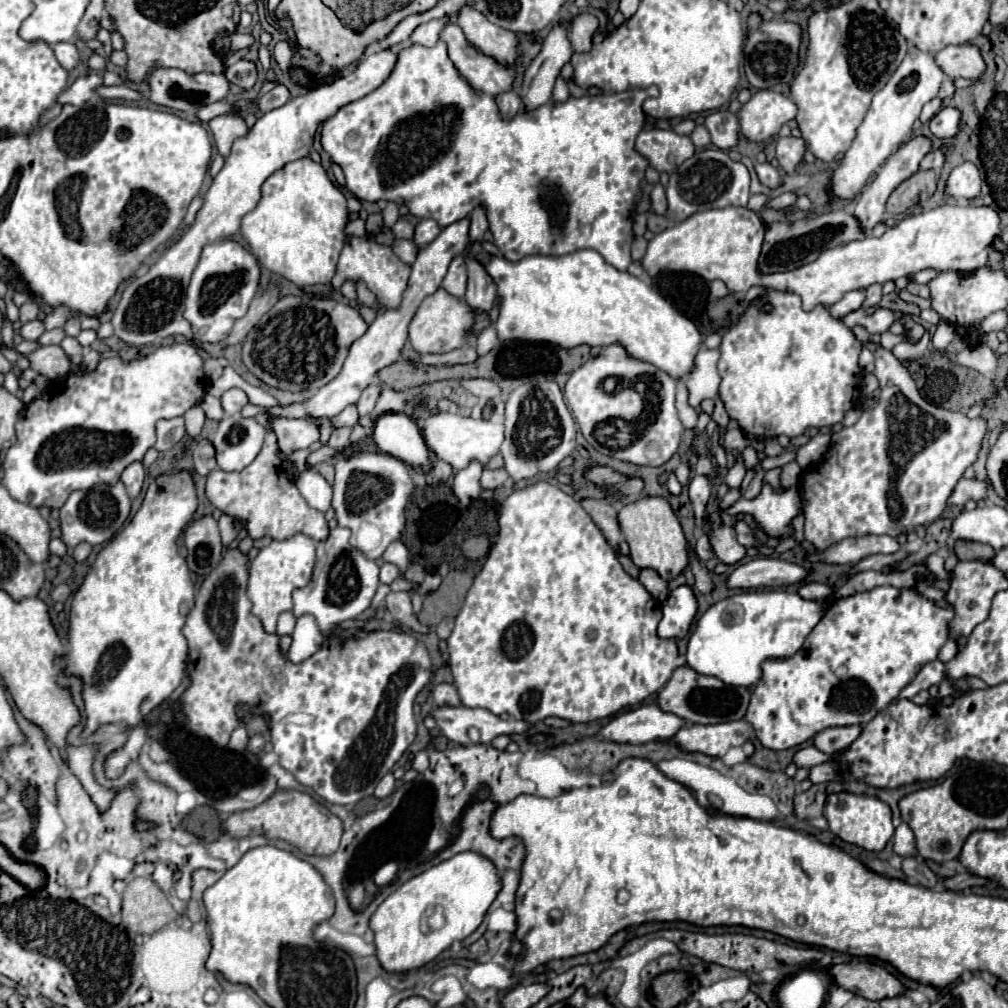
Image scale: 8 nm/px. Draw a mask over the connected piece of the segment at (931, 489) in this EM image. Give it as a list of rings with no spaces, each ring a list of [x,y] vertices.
[[[871,342],[867,348],[875,352],[875,376],[881,384],[877,406],[863,410],[861,418],[853,426],[833,434],[827,454],[819,462],[807,466],[799,484],[805,502],[805,540],[817,550],[827,550],[831,544],[849,536],[887,534],[897,538],[915,532],[917,526],[937,522],[947,508],[951,490],[963,478],[963,472],[975,464],[981,442],[987,434],[987,422],[983,416],[971,420],[963,412],[943,410],[929,404],[919,394],[915,380],[901,360],[879,344]]]

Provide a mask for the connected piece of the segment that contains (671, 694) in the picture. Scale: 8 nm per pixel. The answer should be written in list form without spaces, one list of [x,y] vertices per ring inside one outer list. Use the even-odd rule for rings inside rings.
[[[681,666],[673,672],[671,680],[665,684],[663,690],[659,690],[657,704],[661,710],[671,712],[675,716],[681,716],[689,720],[691,724],[717,724],[717,722],[731,722],[731,720],[743,720],[747,706],[751,700],[751,690],[745,686],[729,686],[725,690],[725,682],[713,676],[703,676],[689,666]]]

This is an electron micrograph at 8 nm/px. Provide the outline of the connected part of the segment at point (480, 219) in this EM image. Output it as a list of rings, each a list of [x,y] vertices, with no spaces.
[[[475,208],[475,210],[471,212],[469,220],[471,220],[471,226],[469,226],[469,242],[471,242],[471,244],[481,244],[483,234],[485,234],[485,230],[489,228],[485,210],[483,210],[483,208]]]

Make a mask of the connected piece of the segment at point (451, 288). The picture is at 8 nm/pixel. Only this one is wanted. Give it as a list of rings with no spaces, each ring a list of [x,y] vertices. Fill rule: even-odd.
[[[457,254],[451,264],[449,264],[449,270],[443,278],[443,284],[441,284],[449,294],[457,296],[457,298],[463,298],[465,294],[465,288],[467,288],[467,268],[465,268],[465,258],[463,254]]]

